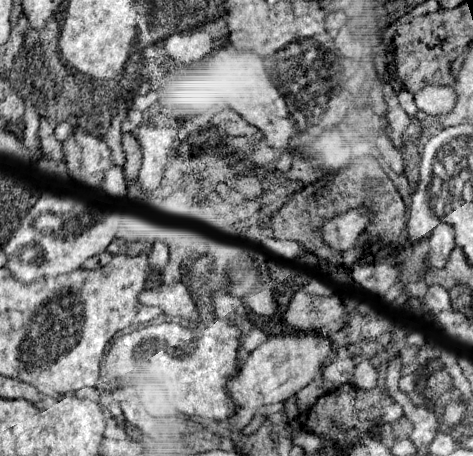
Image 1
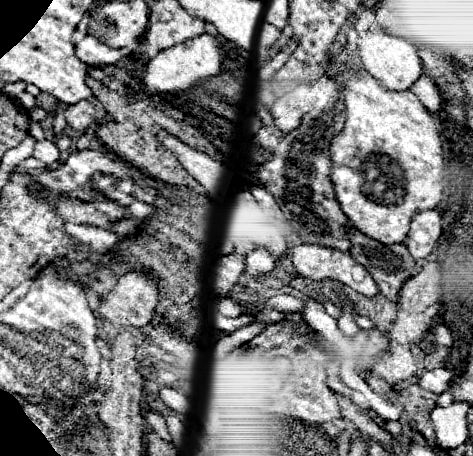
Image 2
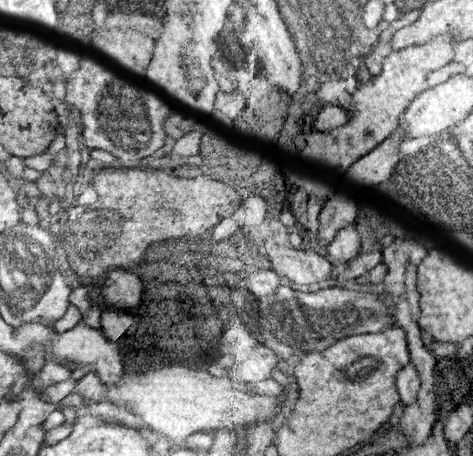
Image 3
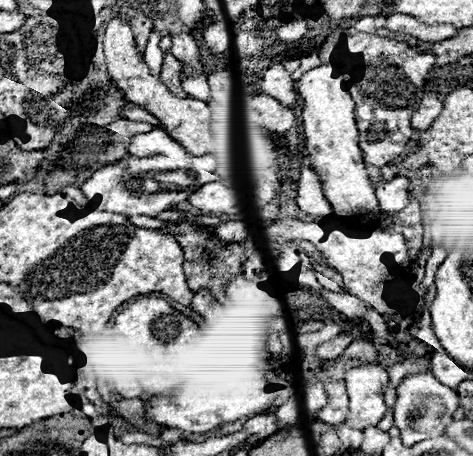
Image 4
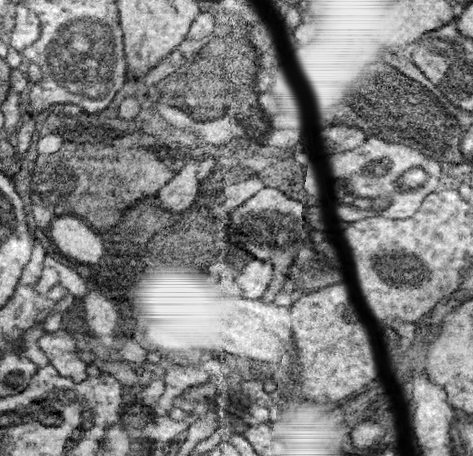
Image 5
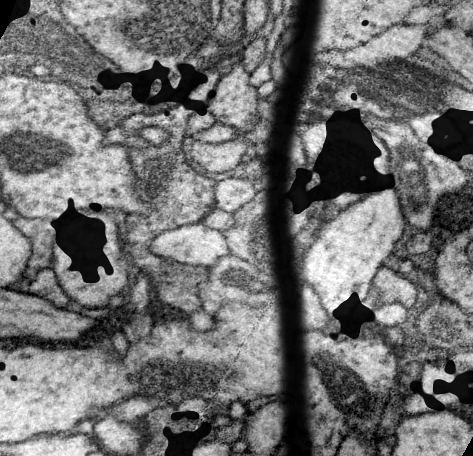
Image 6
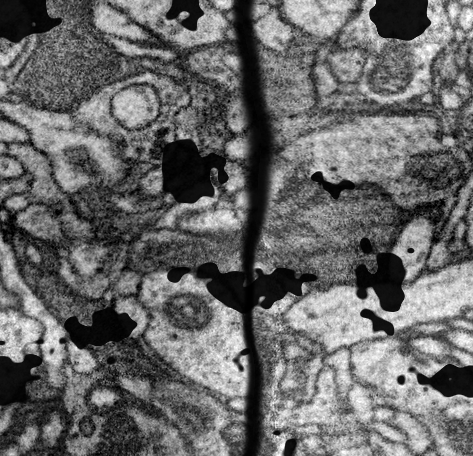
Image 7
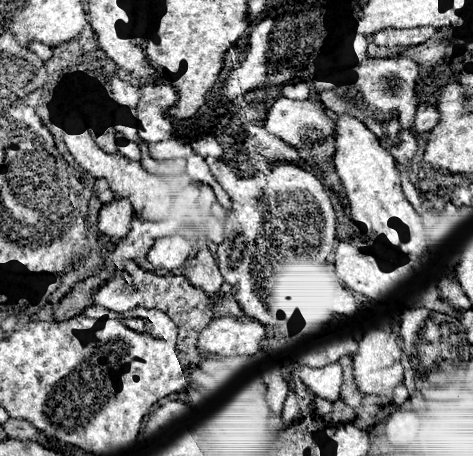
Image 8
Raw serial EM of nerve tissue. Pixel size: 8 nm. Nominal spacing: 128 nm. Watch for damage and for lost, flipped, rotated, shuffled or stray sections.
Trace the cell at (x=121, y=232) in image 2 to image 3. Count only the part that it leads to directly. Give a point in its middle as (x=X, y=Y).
(x=187, y=146)

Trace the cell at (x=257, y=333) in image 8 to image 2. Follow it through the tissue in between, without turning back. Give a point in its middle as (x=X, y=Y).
(x=288, y=108)

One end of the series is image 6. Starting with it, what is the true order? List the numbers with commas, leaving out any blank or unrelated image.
6, 8, 4, 1, 5, 3, 7, 2

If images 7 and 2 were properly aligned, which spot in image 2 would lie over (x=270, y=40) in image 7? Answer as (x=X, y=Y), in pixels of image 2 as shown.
(x=151, y=291)

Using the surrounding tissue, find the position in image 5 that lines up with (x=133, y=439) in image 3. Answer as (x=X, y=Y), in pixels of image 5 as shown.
(x=123, y=359)

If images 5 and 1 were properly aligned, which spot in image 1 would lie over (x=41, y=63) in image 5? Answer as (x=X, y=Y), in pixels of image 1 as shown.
(x=347, y=69)

